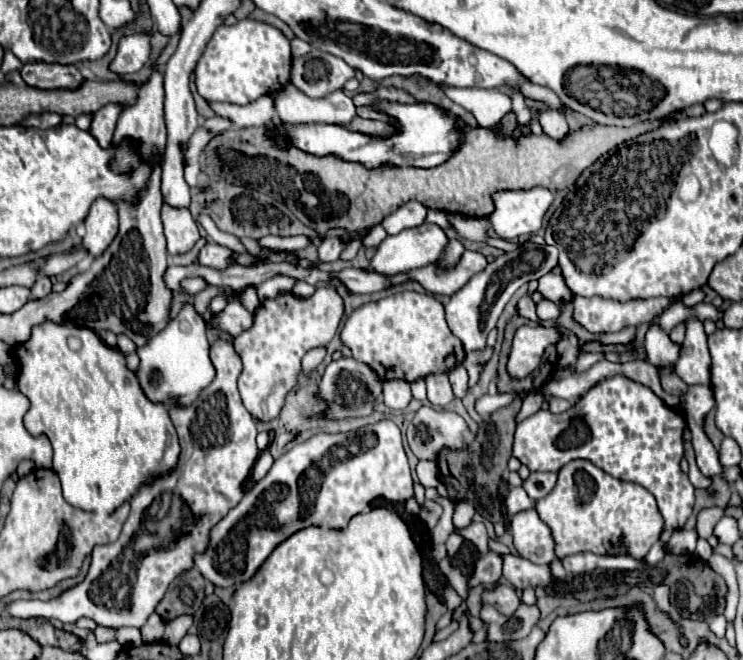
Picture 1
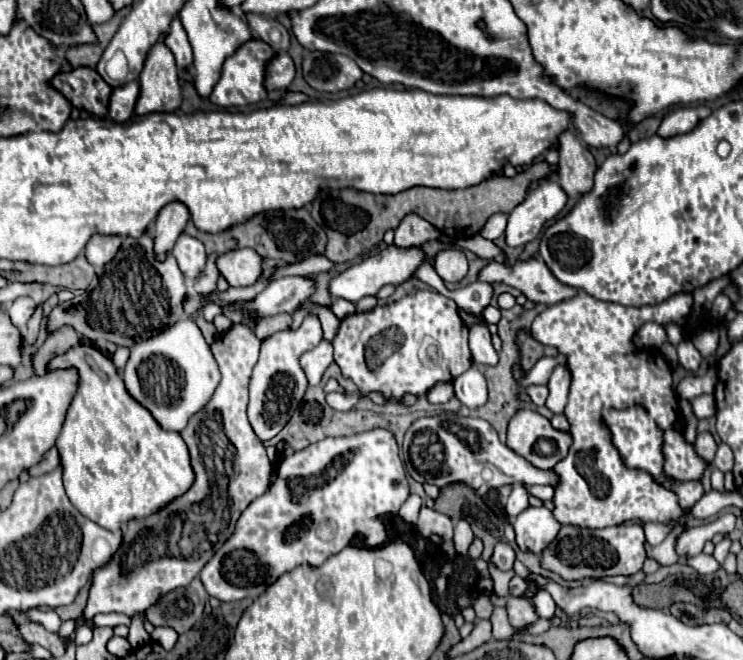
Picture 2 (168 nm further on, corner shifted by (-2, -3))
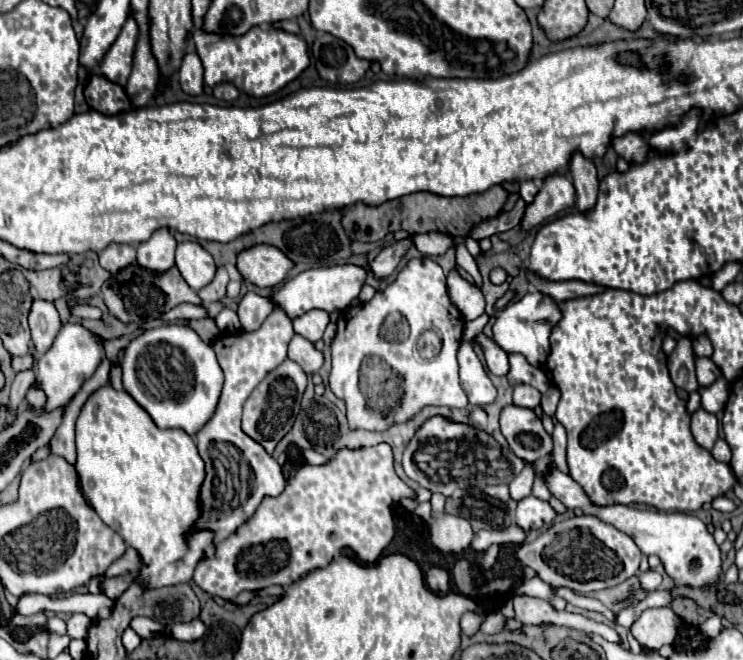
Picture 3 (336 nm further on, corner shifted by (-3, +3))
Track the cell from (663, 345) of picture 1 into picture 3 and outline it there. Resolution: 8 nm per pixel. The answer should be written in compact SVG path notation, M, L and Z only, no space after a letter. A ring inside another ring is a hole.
M696 358L696 376L700 388L706 388L712 386L722 376L722 372L710 358Z

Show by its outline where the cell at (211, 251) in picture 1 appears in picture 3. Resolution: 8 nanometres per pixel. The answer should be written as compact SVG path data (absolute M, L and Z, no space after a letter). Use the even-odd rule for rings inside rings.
M268 244L248 248L238 256L238 270L244 280L260 288L278 286L292 266L294 262L282 250L276 250L276 246Z

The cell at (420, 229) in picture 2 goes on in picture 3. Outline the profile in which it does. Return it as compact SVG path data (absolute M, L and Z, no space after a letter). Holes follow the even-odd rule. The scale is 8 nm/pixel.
M402 240L402 242L396 242L396 244L392 244L392 246L386 246L386 248L370 262L370 272L372 272L372 276L374 276L376 280L388 278L388 276L396 270L396 266L398 266L400 258L404 256L404 252L408 250L408 246L412 246L412 240Z

